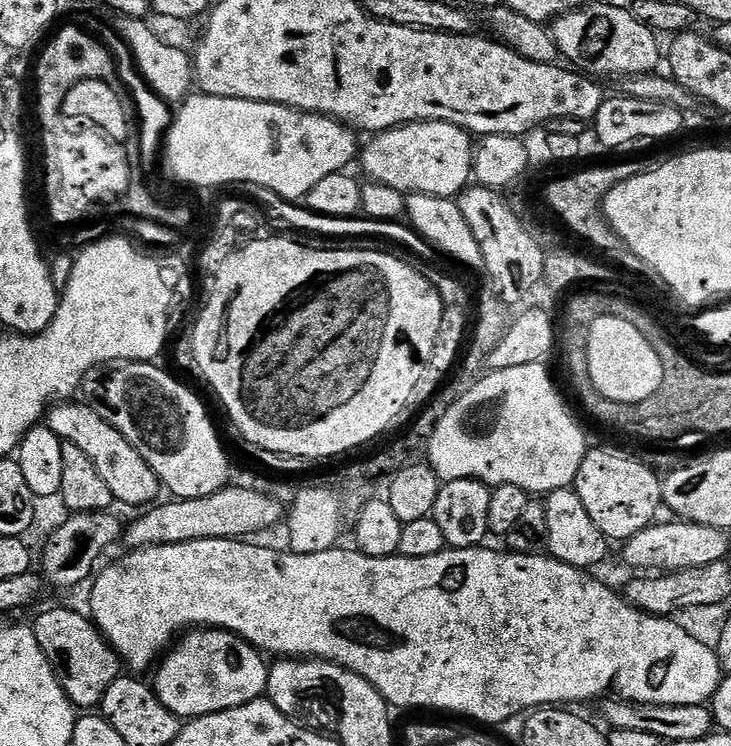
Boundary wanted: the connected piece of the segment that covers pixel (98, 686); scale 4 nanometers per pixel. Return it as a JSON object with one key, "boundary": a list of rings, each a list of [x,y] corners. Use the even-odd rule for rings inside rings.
{"boundary":[[[52,608],[37,618],[34,631],[42,654],[46,654],[50,666],[56,671],[68,699],[77,709],[92,710],[121,676],[122,661],[95,623],[85,613],[84,616],[72,608]]]}

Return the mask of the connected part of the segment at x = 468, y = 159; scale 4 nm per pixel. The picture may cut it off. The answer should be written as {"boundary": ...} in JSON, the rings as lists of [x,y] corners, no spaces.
{"boundary":[[[422,120],[389,128],[387,132],[373,135],[369,140],[372,141],[365,152],[363,149],[358,164],[364,167],[369,181],[385,184],[398,192],[413,196],[456,198],[469,187],[473,179],[473,137],[453,124]]]}

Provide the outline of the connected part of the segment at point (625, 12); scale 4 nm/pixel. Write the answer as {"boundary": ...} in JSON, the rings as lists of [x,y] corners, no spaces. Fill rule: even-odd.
{"boundary":[[[592,4],[589,8],[581,6],[559,17],[551,25],[550,33],[559,48],[559,55],[564,60],[568,59],[567,63],[573,69],[593,78],[601,78],[600,76],[626,76],[626,78],[647,76],[659,69],[656,67],[659,66],[660,60],[662,64],[662,48],[660,52],[660,44],[656,41],[659,40],[657,33],[642,26],[642,22],[638,22],[638,18],[634,18],[627,7],[615,8],[612,4]]]}

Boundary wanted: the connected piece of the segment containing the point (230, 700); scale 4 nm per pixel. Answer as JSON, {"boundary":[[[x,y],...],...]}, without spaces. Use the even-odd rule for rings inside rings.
{"boundary":[[[192,630],[183,639],[155,669],[154,691],[166,710],[181,718],[209,716],[246,706],[267,693],[269,665],[264,664],[265,657],[241,636],[219,630]]]}

